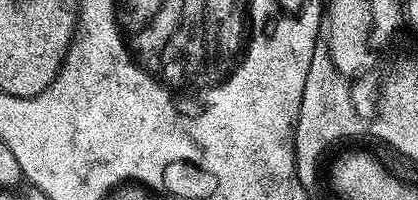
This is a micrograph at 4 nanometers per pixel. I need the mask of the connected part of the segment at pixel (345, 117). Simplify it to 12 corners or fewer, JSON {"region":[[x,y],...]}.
{"region":[[318,31],[293,132],[301,183],[325,139],[361,130],[361,71],[329,71]]}

